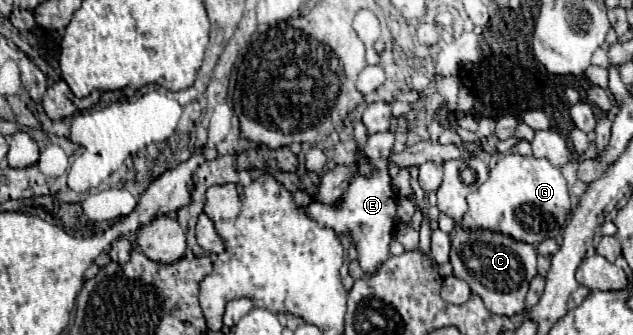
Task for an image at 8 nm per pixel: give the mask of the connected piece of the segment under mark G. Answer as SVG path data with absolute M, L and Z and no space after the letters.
M514 152L502 156L490 170L488 180L468 196L468 212L460 226L466 232L484 228L488 232L504 232L526 244L540 244L560 234L568 214L570 196L560 168L552 166L546 158L520 156Z

